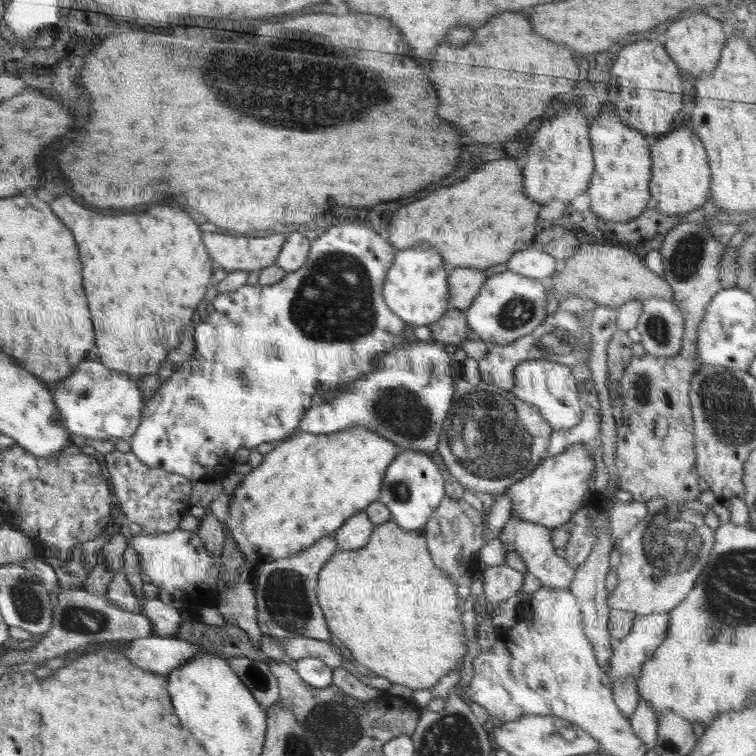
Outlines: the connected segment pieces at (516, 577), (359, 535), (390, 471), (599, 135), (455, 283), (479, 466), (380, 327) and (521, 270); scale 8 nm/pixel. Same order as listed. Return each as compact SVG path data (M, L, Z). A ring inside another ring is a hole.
M504 564L502 566L487 567L482 572L483 591L486 600L493 611L499 607L504 600L516 596L520 590L524 573Z
M364 511L350 517L341 528L334 532L338 550L348 551L363 548L369 542L374 529L375 525L370 522Z
M402 450L388 465L382 480L378 501L391 513L392 521L406 531L421 530L441 504L445 495L445 480L438 465L425 452Z
M604 103L598 118L589 126L594 161L590 185L585 190L590 198L590 210L608 222L630 222L652 202L649 191L651 142L636 128L626 126L613 111L613 104Z
M466 267L450 270L449 299L446 309L465 311L472 304L486 280L488 280L486 269Z
M456 379L452 406L442 425L437 452L458 483L474 494L502 496L516 482L526 478L545 458L553 428L534 405L520 400L514 393L492 384L473 385Z
M346 224L346 226L332 226L316 238L310 245L310 250L305 263L294 272L286 273L285 278L280 282L259 286L244 285L238 290L229 293L219 294L213 301L214 312L209 313L206 321L202 321L200 328L196 326L194 330L195 354L187 361L184 361L182 372L173 372L170 377L163 380L157 391L145 402L145 407L141 412L141 421L136 432L129 438L131 451L138 457L138 460L146 466L163 468L168 472L181 474L188 481L216 482L220 476L224 476L224 466L233 461L233 456L239 448L254 450L262 442L282 442L289 438L292 432L299 428L299 422L304 413L312 406L312 396L318 389L327 391L330 388L342 387L348 382L371 373L377 365L377 358L384 352L402 349L407 345L404 335L404 322L396 316L384 302L382 287L386 282L386 273L389 271L394 257L398 250L394 250L384 238L380 238L374 230L370 230L366 224Z
M533 245L514 253L507 260L507 270L535 280L550 278L559 267L559 261L543 248Z

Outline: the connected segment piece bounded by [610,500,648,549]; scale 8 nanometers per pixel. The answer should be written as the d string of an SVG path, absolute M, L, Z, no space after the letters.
M616 501L612 514L610 514L611 538L615 542L614 549L617 549L617 544L622 541L622 537L647 516L647 504L644 502Z

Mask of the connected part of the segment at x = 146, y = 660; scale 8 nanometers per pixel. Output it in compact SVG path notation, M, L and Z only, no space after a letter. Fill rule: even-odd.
M151 635L131 641L126 656L142 670L166 676L172 669L202 652L208 650L201 650L198 645L178 637Z

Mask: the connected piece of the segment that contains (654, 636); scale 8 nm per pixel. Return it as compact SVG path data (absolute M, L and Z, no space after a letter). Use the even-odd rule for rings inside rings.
M670 612L654 613L650 615L637 615L633 623L632 631L624 638L614 643L612 656L610 657L607 676L612 684L619 678L629 678L629 676L639 676L641 666L653 658L654 651L661 645L670 630Z

